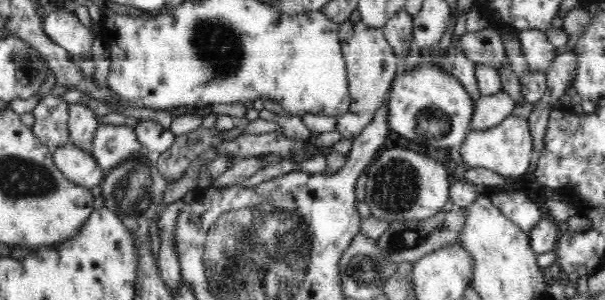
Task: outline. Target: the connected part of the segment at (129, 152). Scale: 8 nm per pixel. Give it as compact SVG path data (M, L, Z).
M100 124L91 141L89 152L105 172L116 169L129 159L144 159L148 162L154 157L145 152L133 127L126 125Z

